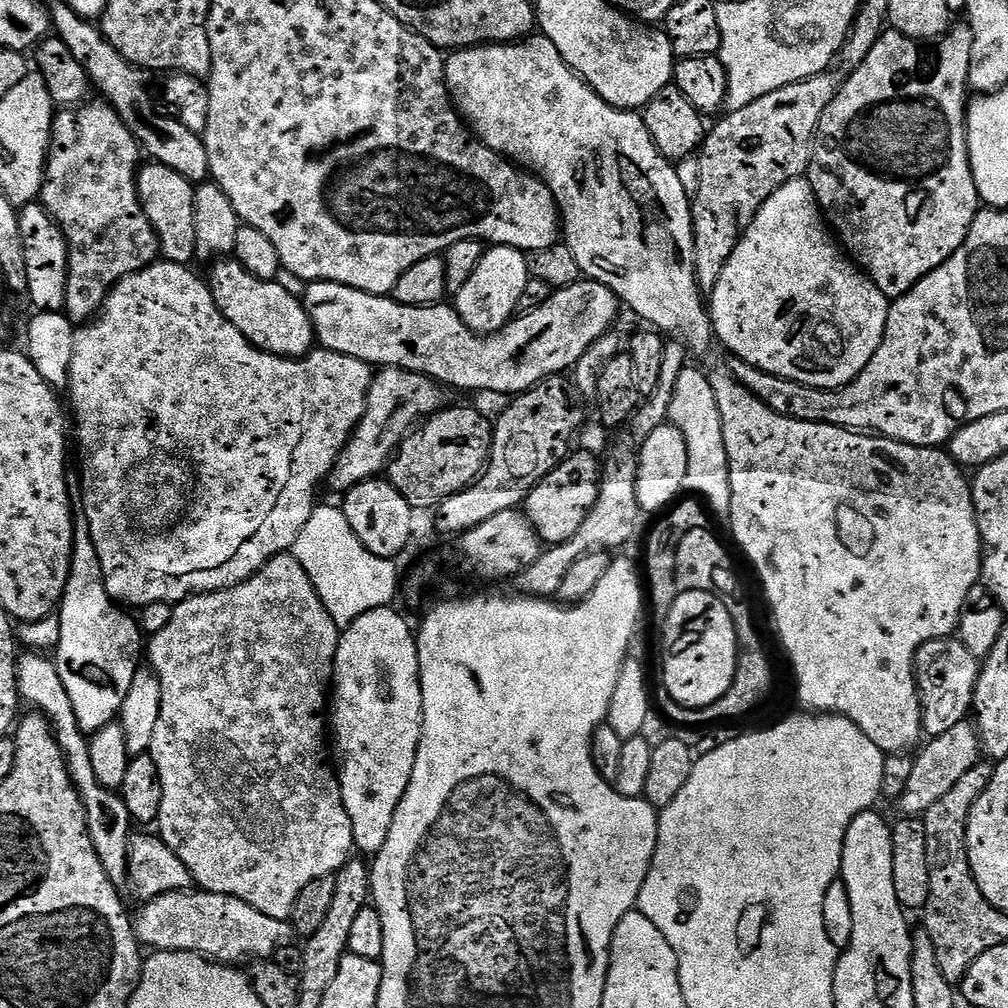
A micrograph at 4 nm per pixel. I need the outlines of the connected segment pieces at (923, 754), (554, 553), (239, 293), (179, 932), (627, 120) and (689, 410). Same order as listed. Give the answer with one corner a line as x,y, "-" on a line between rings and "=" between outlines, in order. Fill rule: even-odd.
968,720
958,722
958,726
946,730
946,734
931,737
927,743
915,753
914,771
910,774
910,782
906,782
906,790
902,790
898,801
898,807
904,811
901,813
908,818
923,817
924,812
930,810
934,802
938,802
938,798
942,798
966,775
970,766
979,764
982,760
980,734
976,731
975,723
=
631,443
624,444
612,456
612,461
606,464
600,484
600,494
594,510
586,516
586,522
578,526
578,534
561,544
545,547
540,553
538,562
526,566
526,570
515,577
519,591
525,596
537,598
552,598
559,593
566,574
586,554
595,552
615,553
615,548
624,548
636,536
640,528
642,513
638,502
636,475
640,461
637,449
=
220,258
211,265
212,277
206,283
212,289
212,297
222,310
226,322
236,327
247,340
263,352
299,360
313,351
317,343
316,331
304,309
301,297
282,290
275,280
254,278
234,258
=
203,890
187,892
171,892
156,896
143,905
140,913
135,913
134,927
136,939
145,949
158,952
197,952
229,966
240,966
251,960
263,960
275,957
276,951
283,944
291,944
294,940
294,929
288,920
270,918
270,914
262,914
262,910
254,910
242,898
234,898
226,894
214,894
=
542,34
533,35
519,42
511,44
490,44
487,46
473,46
453,51
444,62
444,77
448,94
452,97
461,117
470,125
473,133
490,150
513,164
529,171
548,187
550,194
554,194
556,207
560,209
562,221
562,240
568,249
578,258
581,273
587,279
602,282
602,286
610,286
610,290
620,299
621,305
628,308
636,316
645,320
645,325
659,330
664,334
673,334
682,341
693,353
704,352
714,344
712,331
712,317
706,307
705,297
700,291
700,284
696,280
696,266
694,264
694,230
692,229
692,201
682,190
682,182
678,182
678,174
673,161
668,160
654,146
650,138
650,130
646,130
643,115
636,110
616,108
604,101
589,84
579,76
558,54
554,42
550,42
=
686,366
682,374
678,374
678,386
674,386
674,402
670,402
668,418
670,423
684,435
686,442
688,461
685,489
703,498
707,507
711,511
713,508
720,518
727,518
730,514
730,474
726,458
726,442
722,438
722,418
718,414
718,402
714,398
711,379
692,367

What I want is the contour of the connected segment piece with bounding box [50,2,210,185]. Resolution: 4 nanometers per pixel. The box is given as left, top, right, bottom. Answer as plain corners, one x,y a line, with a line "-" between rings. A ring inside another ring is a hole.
60,2
50,8
50,24
55,35
78,58
78,62
86,70
91,87
101,92
103,99
111,104
112,109
120,115
122,122
132,131
134,138
145,153
148,152
157,164
170,166
170,170
178,170
182,178
191,180
193,185
203,184
209,179
210,162
206,158
206,146
201,133
186,130
175,115
163,116
151,108
152,92
148,89
149,73
137,64
132,64
105,38
103,32
93,21
83,20
74,10
70,10
67,2

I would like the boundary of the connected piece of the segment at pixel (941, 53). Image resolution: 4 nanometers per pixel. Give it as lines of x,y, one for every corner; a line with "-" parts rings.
967,23
958,24
949,27
935,45
936,52
930,53
929,56
920,49
923,47
909,36
904,36
895,30
884,31
880,36
880,41
872,45
870,54
866,54
862,66
851,69
850,75
845,79
840,91
836,93
836,97
830,102
830,106
826,106
818,122
816,139
812,142
812,160
808,164
806,179
814,190
816,201
820,204
820,211
823,212
825,221
834,229
845,253
872,279
874,286
878,286
878,290
882,290
882,294
888,297
889,301
905,296
922,277
933,272
938,266
942,266
942,262
946,262
946,258
950,258
954,250
958,250
958,246
966,242
966,234
974,222
976,213
982,208
980,195
974,186
972,167
968,157
968,125
966,123
966,109
970,103
968,75
970,74
972,35

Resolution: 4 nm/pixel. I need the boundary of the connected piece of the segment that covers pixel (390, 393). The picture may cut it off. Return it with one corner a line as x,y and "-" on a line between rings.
380,368
372,377
360,425
352,431
348,444
336,459
332,474
326,481
327,487
343,494
355,484
379,477
413,429
445,407
446,401
440,392
443,392
441,385
428,376
401,368

